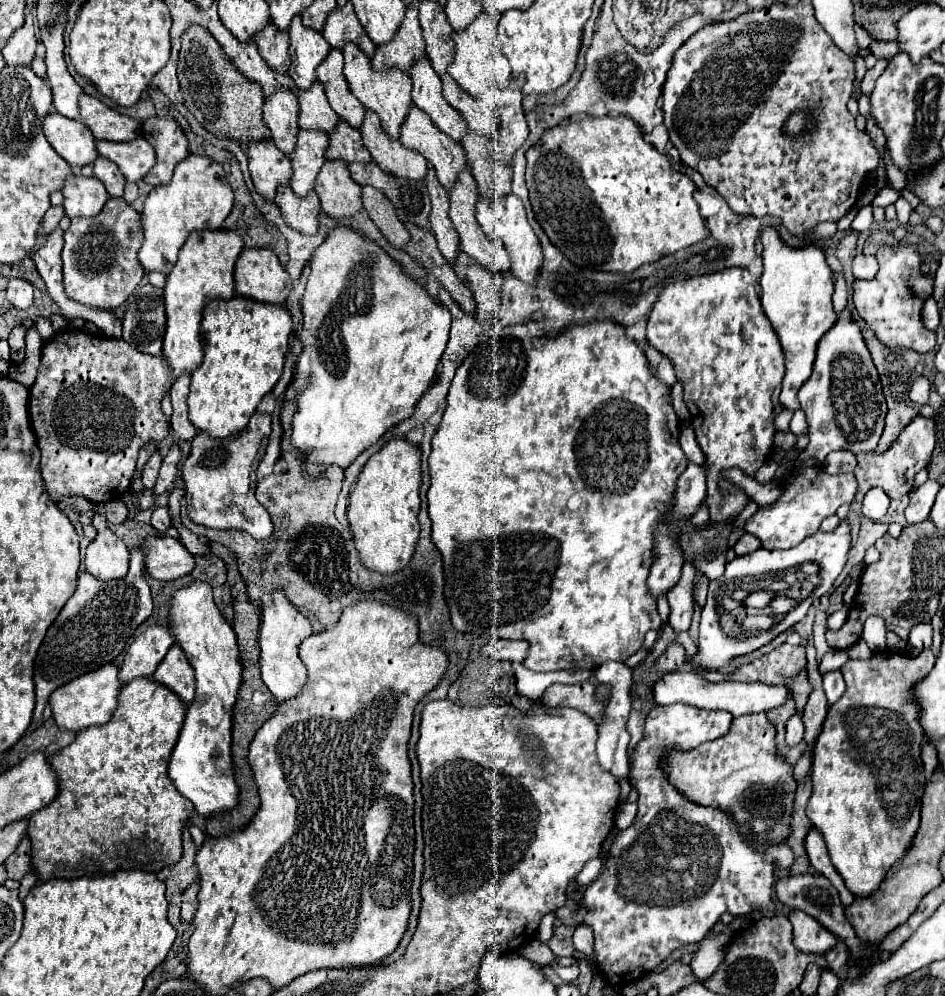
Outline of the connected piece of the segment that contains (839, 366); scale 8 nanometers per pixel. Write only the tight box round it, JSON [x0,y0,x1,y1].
[798,318,886,468]

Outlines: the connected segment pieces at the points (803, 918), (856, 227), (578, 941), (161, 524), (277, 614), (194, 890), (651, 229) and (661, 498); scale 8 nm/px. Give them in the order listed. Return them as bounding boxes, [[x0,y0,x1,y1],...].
[[788,910,836,956],[850,206,872,232],[574,924,594,960],[152,506,172,534],[258,592,312,704],[181,882,200,922],[526,114,708,274],[428,320,688,672]]

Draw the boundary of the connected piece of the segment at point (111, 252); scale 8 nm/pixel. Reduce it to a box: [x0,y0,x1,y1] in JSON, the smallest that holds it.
[62,198,144,310]

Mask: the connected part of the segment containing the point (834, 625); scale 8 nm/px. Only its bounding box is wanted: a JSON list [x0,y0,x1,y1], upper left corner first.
[826,608,848,630]

